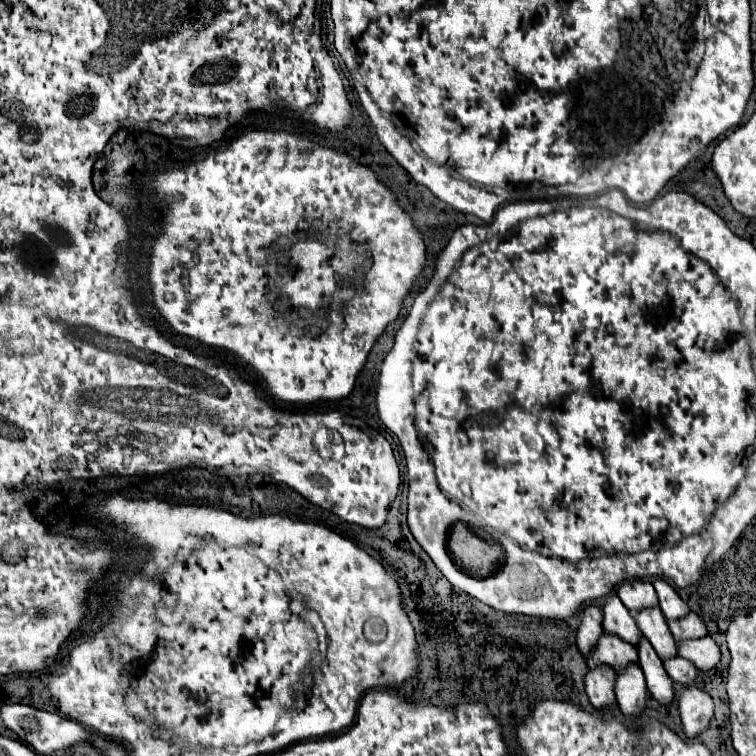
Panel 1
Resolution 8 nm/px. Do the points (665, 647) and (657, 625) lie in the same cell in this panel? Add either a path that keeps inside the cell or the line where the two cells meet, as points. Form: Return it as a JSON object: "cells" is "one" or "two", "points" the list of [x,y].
{"cells":"one","points":[[657,638]]}

